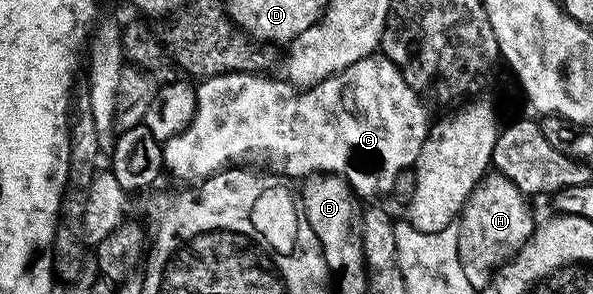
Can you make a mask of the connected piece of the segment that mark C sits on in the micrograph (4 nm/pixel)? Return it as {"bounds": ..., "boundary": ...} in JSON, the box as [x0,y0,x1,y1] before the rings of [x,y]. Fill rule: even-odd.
{"bounds":[163,52,431,200],"boundary":[[[378,52],[369,55],[367,58],[360,58],[355,64],[348,66],[346,70],[341,70],[337,74],[332,74],[327,80],[312,83],[308,88],[302,89],[305,90],[302,94],[292,94],[289,91],[292,90],[290,83],[284,80],[278,80],[276,77],[274,77],[275,79],[265,77],[269,76],[258,76],[256,73],[246,72],[244,74],[216,74],[213,78],[204,79],[196,87],[197,107],[193,113],[193,119],[189,121],[189,126],[181,134],[176,134],[174,138],[163,144],[165,151],[164,169],[168,173],[170,170],[177,178],[186,178],[189,184],[210,178],[212,174],[217,174],[234,164],[244,164],[249,168],[264,168],[273,171],[274,174],[283,174],[290,180],[304,180],[310,174],[322,172],[339,174],[348,176],[348,184],[355,191],[358,199],[373,198],[369,200],[377,200],[380,199],[377,198],[380,194],[388,195],[392,191],[393,181],[399,172],[410,169],[414,165],[416,157],[419,156],[419,150],[423,147],[424,138],[427,136],[431,125],[429,110],[421,103],[424,102],[422,95],[409,87],[401,69],[390,58],[386,58],[384,54]]]}

